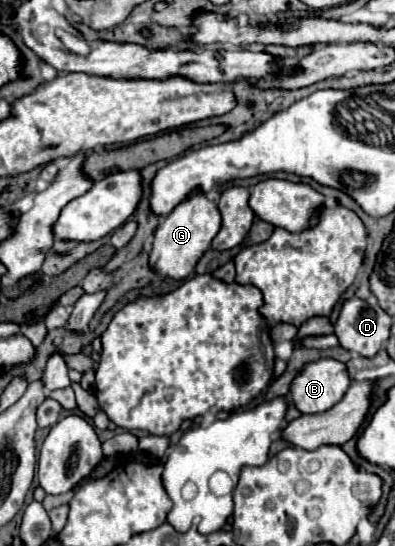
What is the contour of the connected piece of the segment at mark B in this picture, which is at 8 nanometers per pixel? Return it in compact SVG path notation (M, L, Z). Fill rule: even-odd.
M319 359L307 363L291 383L291 401L301 413L323 413L337 405L351 379L347 367L337 359Z

